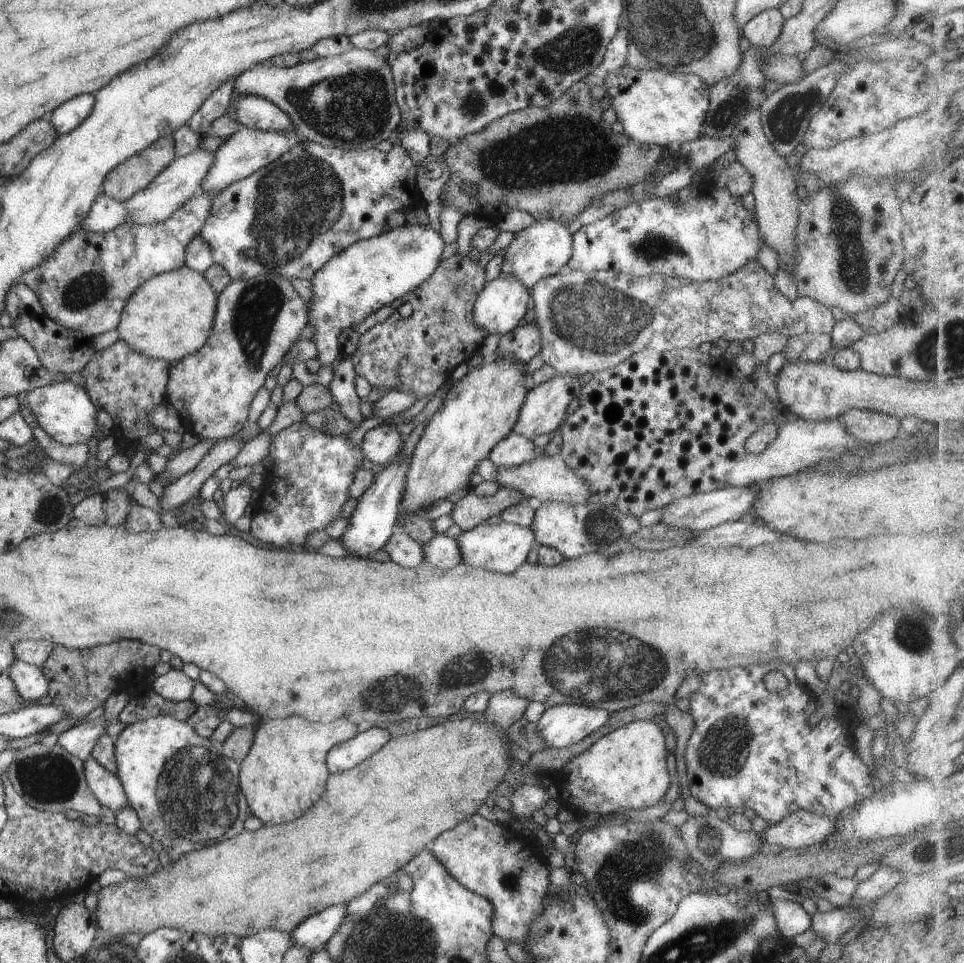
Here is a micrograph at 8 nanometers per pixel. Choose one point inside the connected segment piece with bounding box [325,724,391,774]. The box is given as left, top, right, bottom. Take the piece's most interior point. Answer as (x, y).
(345, 755)

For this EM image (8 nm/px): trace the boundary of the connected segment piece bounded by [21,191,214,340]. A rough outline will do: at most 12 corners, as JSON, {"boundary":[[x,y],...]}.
{"boundary":[[213,197],[167,220],[77,228],[21,280],[91,340],[137,286],[185,265]]}

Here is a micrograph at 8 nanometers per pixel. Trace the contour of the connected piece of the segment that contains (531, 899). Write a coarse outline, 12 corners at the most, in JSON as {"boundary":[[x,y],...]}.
{"boundary":[[476,812],[432,840],[433,858],[523,945],[550,866],[536,837]]}

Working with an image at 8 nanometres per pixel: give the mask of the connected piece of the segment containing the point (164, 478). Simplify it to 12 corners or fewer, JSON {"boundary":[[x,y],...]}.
{"boundary":[[216,440],[174,452],[151,481],[164,487],[193,470]]}

